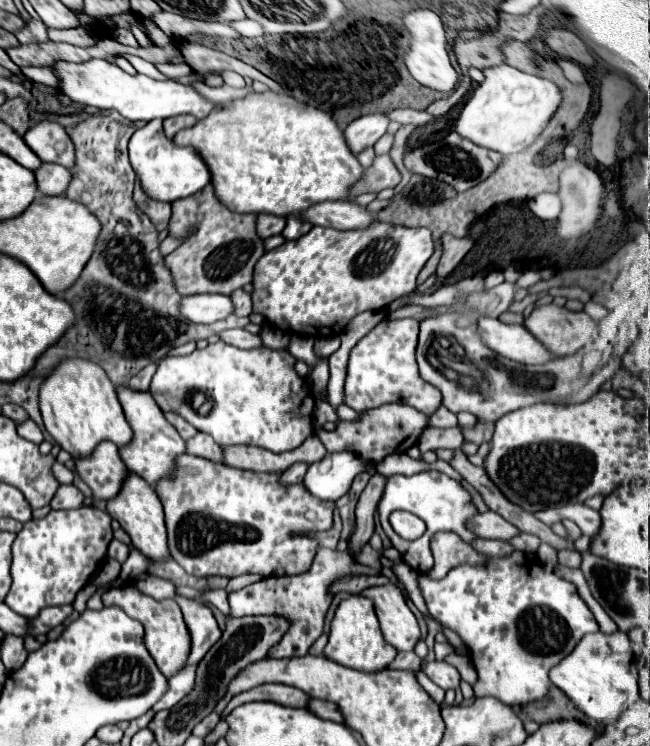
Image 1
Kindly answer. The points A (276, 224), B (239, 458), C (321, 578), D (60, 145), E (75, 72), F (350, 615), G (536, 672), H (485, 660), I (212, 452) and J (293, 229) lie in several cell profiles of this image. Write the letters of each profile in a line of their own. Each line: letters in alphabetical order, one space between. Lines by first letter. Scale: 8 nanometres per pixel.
A
B
C
D
E
F
G H
I
J

